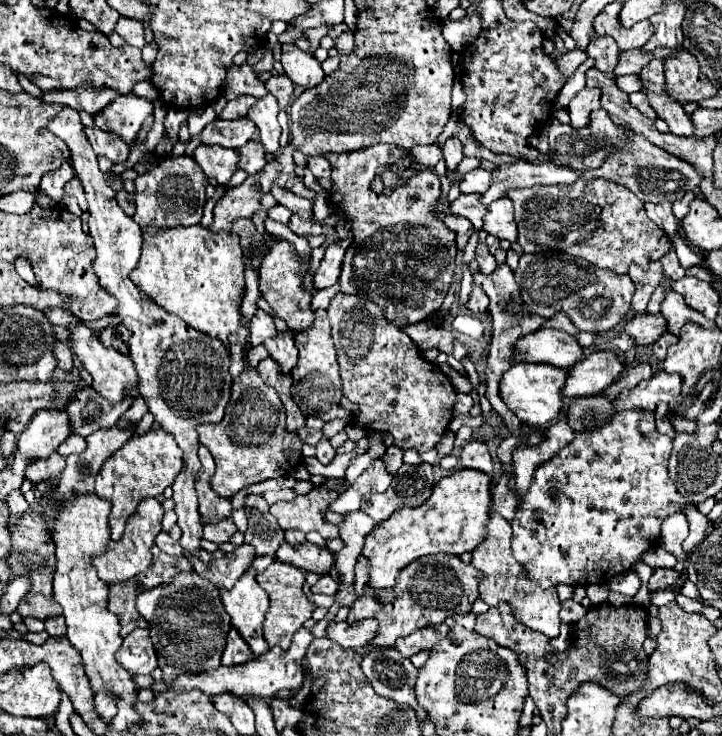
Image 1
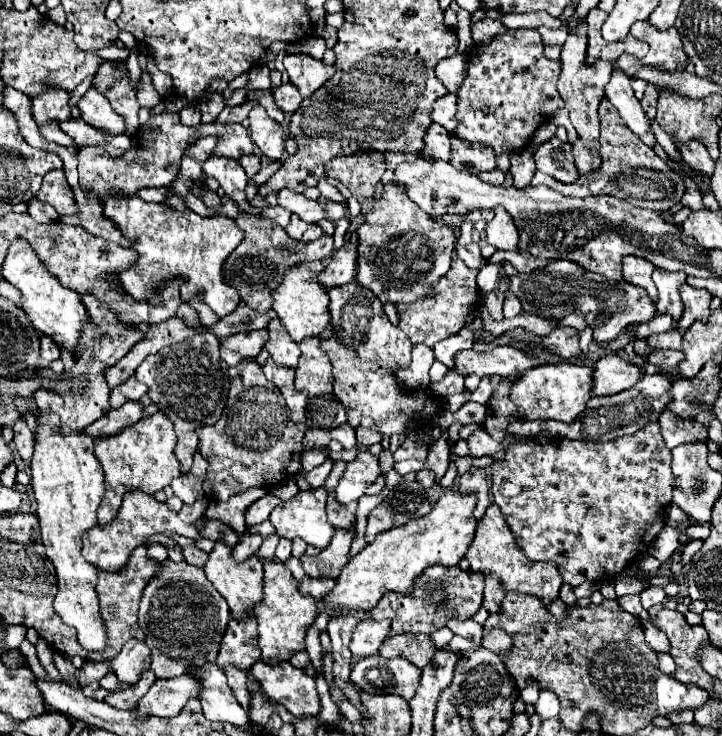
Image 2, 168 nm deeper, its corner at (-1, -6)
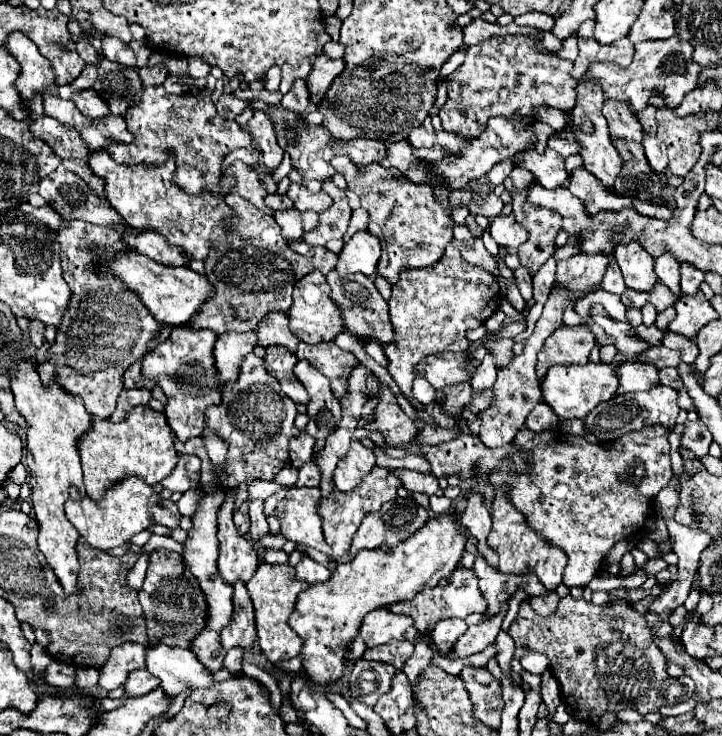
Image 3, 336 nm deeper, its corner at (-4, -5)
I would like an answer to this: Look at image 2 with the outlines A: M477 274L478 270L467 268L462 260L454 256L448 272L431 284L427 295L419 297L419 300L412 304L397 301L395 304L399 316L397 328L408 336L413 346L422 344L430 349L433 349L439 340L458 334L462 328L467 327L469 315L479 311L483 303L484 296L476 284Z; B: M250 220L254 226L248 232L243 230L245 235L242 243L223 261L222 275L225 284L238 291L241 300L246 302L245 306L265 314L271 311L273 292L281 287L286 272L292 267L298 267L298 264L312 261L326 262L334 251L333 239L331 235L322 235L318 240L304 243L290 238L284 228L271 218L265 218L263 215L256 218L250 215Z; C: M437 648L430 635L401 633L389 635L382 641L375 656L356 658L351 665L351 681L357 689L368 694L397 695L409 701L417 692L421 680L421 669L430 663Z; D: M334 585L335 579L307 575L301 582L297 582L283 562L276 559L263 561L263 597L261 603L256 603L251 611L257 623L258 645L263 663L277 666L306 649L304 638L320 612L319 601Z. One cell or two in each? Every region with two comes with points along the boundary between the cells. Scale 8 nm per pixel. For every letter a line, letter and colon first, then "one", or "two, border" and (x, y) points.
A: one
B: one
C: two, border (376, 653), (390, 658), (400, 656), (420, 669)
D: two, border (299, 582), (297, 589), (303, 595), (312, 595), (318, 601)

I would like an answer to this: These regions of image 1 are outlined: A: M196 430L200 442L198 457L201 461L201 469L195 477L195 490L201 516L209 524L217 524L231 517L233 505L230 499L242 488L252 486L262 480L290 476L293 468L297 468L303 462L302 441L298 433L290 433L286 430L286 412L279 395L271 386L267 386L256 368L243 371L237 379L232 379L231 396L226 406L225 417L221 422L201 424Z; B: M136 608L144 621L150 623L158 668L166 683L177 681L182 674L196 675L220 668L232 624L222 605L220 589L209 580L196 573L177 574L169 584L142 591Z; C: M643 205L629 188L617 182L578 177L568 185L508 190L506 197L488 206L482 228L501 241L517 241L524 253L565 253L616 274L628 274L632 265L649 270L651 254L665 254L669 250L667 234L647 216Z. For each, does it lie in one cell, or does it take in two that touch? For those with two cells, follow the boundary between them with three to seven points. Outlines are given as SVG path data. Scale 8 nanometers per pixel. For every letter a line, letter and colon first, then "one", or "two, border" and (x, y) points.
A: two, border (200, 444), (208, 450), (215, 465), (210, 477), (210, 486), (219, 495), (229, 499)
B: one
C: two, border (506, 197), (512, 202), (517, 240)

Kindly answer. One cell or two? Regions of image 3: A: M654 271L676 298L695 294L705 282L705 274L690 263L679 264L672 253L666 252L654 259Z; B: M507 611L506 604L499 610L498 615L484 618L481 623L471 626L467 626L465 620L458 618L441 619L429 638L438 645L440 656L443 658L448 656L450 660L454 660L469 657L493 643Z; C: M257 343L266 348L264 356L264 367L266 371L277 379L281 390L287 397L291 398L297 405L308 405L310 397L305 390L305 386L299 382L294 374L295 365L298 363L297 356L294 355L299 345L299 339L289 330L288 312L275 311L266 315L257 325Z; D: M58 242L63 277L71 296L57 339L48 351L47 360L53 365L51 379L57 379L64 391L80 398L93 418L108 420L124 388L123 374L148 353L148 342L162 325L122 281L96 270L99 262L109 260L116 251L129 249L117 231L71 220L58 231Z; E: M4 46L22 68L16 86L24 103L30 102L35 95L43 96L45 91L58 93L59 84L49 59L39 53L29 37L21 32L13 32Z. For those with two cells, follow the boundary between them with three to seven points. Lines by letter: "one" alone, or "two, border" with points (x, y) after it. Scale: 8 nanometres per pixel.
A: two, border (680, 264), (679, 289), (681, 295)
B: two, border (468, 626), (452, 644), (446, 653), (447, 655)
C: two, border (266, 348), (272, 345), (282, 345), (294, 353)
D: one
E: one

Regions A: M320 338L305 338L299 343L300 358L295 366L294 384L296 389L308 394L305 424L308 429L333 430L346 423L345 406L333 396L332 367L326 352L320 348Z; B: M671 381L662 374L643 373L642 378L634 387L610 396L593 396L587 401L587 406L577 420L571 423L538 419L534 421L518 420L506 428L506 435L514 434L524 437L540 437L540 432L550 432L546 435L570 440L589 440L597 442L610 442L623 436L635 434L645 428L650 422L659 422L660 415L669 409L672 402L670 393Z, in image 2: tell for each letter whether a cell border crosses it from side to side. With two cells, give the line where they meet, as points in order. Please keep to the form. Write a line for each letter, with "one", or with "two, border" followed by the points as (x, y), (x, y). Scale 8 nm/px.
A: one
B: one

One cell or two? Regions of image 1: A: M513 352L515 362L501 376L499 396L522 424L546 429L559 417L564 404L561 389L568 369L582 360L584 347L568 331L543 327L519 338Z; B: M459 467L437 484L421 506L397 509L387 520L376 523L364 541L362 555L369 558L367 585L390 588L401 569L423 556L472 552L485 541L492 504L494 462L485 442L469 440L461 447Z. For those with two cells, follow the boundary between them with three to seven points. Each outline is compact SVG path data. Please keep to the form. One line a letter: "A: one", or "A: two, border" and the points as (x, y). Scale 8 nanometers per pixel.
A: two, border (515, 362), (526, 360), (541, 362), (567, 369)
B: two, border (459, 467), (473, 468), (486, 473), (490, 477)

